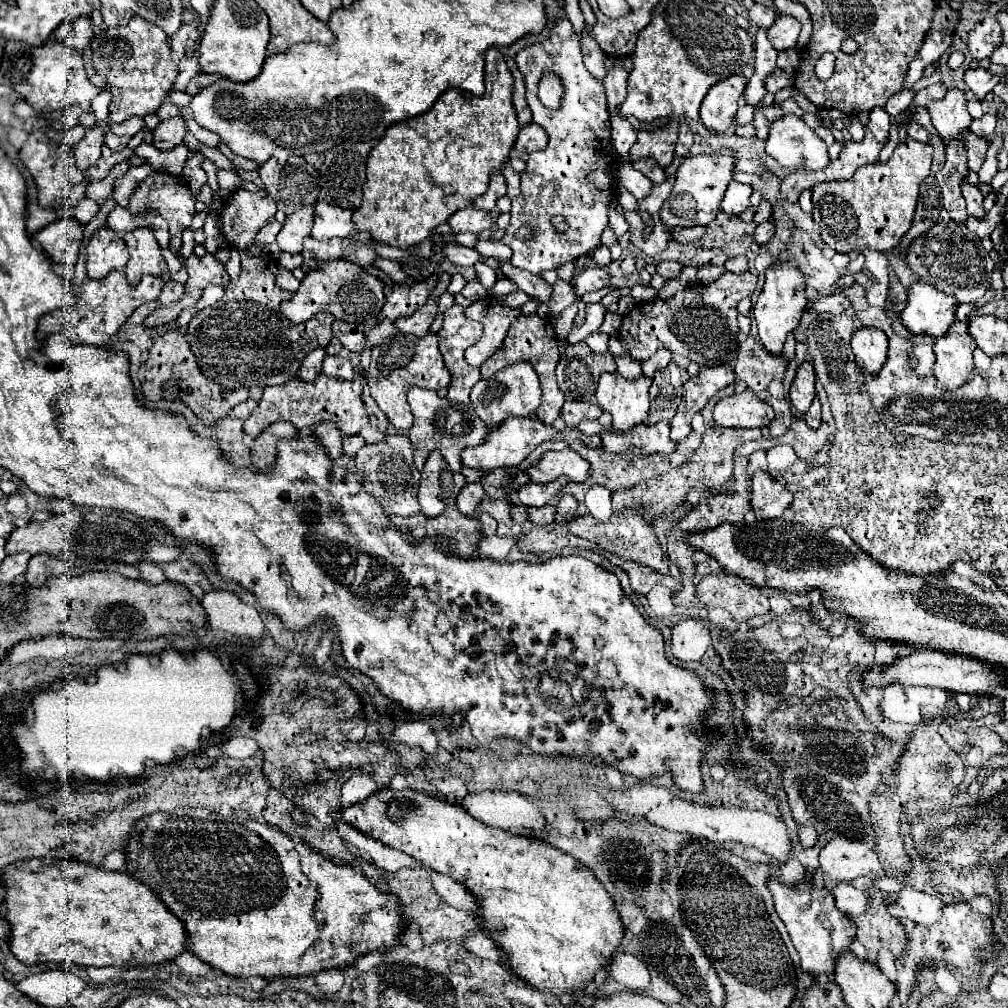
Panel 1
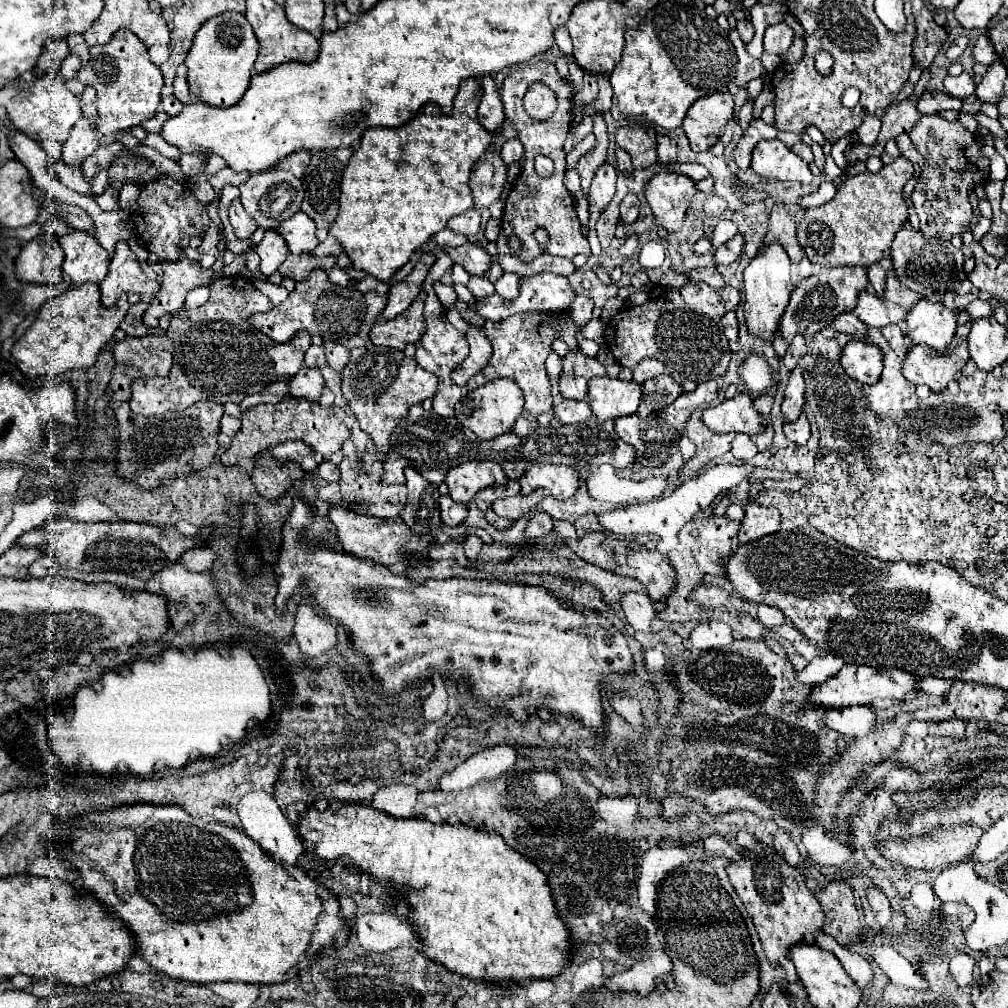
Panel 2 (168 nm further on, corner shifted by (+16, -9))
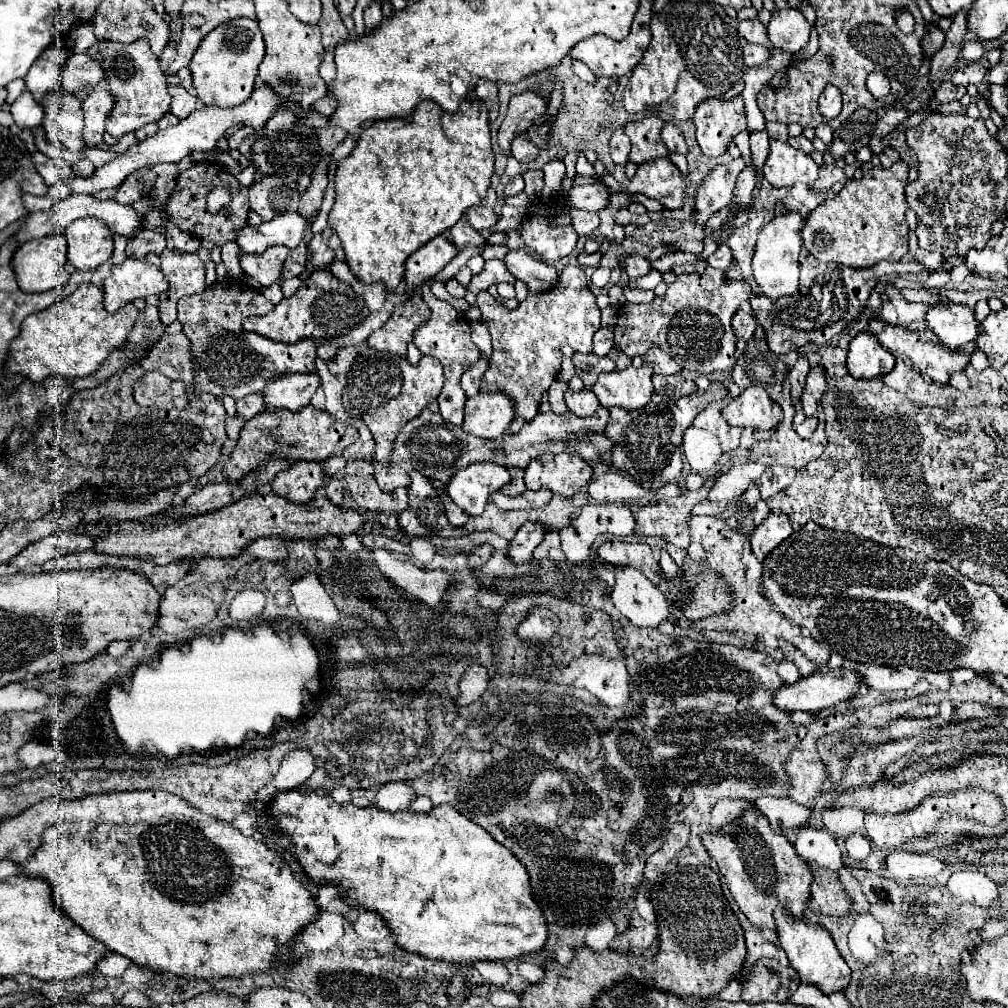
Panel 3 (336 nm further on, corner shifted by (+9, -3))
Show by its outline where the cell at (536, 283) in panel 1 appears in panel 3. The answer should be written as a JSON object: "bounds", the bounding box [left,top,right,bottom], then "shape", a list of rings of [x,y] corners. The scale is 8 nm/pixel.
{"bounds":[449,220,487,250],"shape":[[[459,220],[451,230],[449,230],[449,240],[451,244],[457,248],[457,250],[463,250],[463,248],[483,248],[487,244],[487,240],[477,232],[477,230],[471,230],[471,226],[467,226],[467,222]]]}

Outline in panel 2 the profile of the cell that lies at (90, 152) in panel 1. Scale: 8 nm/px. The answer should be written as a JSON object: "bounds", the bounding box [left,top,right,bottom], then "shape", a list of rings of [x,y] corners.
{"bounds":[62,118,100,166],"shape":[[[80,118],[70,132],[70,138],[62,146],[62,160],[70,166],[80,166],[90,154],[94,154],[98,146],[100,134],[94,132],[92,122],[88,118]]]}

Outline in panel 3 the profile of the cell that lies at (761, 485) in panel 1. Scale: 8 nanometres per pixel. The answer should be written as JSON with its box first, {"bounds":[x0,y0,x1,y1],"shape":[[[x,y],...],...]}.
{"bounds":[751,514,791,560],"shape":[[[769,514],[759,526],[755,526],[751,534],[751,550],[757,556],[757,560],[763,560],[783,538],[791,534],[791,522],[787,514]]]}

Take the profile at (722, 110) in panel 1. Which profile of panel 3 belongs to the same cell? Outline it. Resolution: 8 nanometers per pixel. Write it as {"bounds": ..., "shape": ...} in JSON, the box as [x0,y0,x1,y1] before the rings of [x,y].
{"bounds":[693,98,747,156],"shape":[[[707,98],[697,106],[693,122],[697,126],[697,142],[703,154],[719,156],[727,150],[731,138],[747,128],[743,98]]]}

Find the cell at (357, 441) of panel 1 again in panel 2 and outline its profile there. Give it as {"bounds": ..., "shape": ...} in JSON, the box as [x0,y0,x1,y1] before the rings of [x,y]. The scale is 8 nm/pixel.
{"bounds":[318,460,340,482],"shape":[[[324,460],[320,466],[318,466],[318,476],[322,478],[322,480],[326,480],[326,482],[338,482],[338,478],[340,478],[340,472],[338,472],[338,466],[334,464],[334,462],[330,462],[330,460]]]}

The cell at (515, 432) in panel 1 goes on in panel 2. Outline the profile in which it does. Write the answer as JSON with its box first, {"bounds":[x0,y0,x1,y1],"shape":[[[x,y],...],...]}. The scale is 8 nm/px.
{"bounds":[446,460,508,504],"shape":[[[472,460],[464,462],[458,468],[450,470],[446,476],[446,484],[450,488],[450,498],[458,504],[468,504],[476,492],[494,486],[494,484],[506,484],[508,478],[502,472],[500,464],[484,460]]]}

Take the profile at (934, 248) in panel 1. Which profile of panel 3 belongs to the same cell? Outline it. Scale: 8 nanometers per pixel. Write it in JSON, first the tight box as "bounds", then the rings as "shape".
{"bounds":[909,232,947,272],"shape":[[[909,232],[909,252],[911,252],[911,256],[913,256],[913,262],[917,262],[917,264],[921,264],[923,268],[933,270],[933,272],[941,270],[943,262],[947,260],[943,254],[939,256],[939,252],[923,250],[923,248],[919,246],[919,240],[917,240],[917,236],[915,236],[913,232]]]}

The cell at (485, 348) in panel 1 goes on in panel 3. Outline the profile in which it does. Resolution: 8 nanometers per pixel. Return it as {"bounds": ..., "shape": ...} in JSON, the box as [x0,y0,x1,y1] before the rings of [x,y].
{"bounds":[461,356,489,396],"shape":[[[481,356],[473,366],[469,366],[461,378],[461,386],[465,390],[467,396],[475,396],[479,392],[479,382],[481,376],[485,374],[485,370],[489,368],[489,360],[485,356]]]}

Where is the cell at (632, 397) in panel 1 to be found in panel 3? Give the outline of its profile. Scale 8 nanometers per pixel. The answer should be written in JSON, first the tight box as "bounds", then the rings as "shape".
{"bounds":[593,364,653,410],"shape":[[[643,364],[641,368],[627,366],[625,370],[605,372],[599,374],[593,392],[597,394],[603,408],[619,406],[625,410],[637,410],[651,400],[653,394],[651,374],[653,370],[647,364]]]}

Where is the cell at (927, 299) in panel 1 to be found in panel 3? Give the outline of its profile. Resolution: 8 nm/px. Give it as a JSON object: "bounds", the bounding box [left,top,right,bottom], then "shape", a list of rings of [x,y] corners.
{"bounds":[927,302,977,348],"shape":[[[947,302],[935,304],[927,310],[927,328],[949,348],[959,348],[977,340],[977,324],[973,310],[965,304]]]}

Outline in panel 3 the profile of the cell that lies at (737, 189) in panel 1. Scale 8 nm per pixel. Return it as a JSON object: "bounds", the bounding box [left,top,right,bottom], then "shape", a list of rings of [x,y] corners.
{"bounds":[697,158,743,224],"shape":[[[743,158],[733,160],[727,166],[717,166],[697,190],[697,224],[705,224],[709,216],[731,202],[731,192],[735,188],[735,178],[743,170]]]}

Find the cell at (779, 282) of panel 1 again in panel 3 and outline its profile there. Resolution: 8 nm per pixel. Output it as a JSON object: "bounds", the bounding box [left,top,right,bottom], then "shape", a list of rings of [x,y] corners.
{"bounds":[753,212,803,302],"shape":[[[797,212],[779,214],[773,218],[761,232],[755,246],[753,256],[753,276],[755,282],[761,288],[761,294],[767,296],[771,302],[777,302],[783,296],[795,294],[799,284],[799,250],[801,250],[801,238],[797,236],[797,230],[801,230],[803,218]]]}

